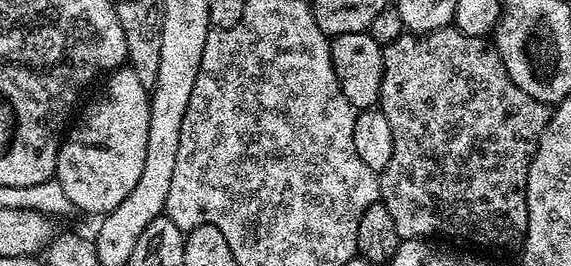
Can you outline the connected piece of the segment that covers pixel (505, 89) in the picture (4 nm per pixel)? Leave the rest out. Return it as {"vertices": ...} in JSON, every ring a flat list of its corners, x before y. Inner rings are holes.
{"vertices":[[454,26,439,28,436,32,426,34,404,34,398,36,393,42,383,45,383,77,377,107,385,114,385,118,389,118,389,126,393,129,393,158,389,158,389,166,385,166,382,172,378,173,379,200,393,217,393,226,397,230,400,241,456,236,459,240,468,240,469,243,480,244,483,248,522,249,529,222,527,209,529,166,537,154,537,146,545,130,545,125,539,124,539,120,549,123,552,109,543,112,543,108,539,108,541,102,535,104,537,98,531,97,527,100,530,95,525,94,525,90,521,90,521,86,513,82,513,78,509,78,509,70,505,70,505,62,501,62,501,58,495,60,498,53,490,39,482,36,466,36,457,31]]}

